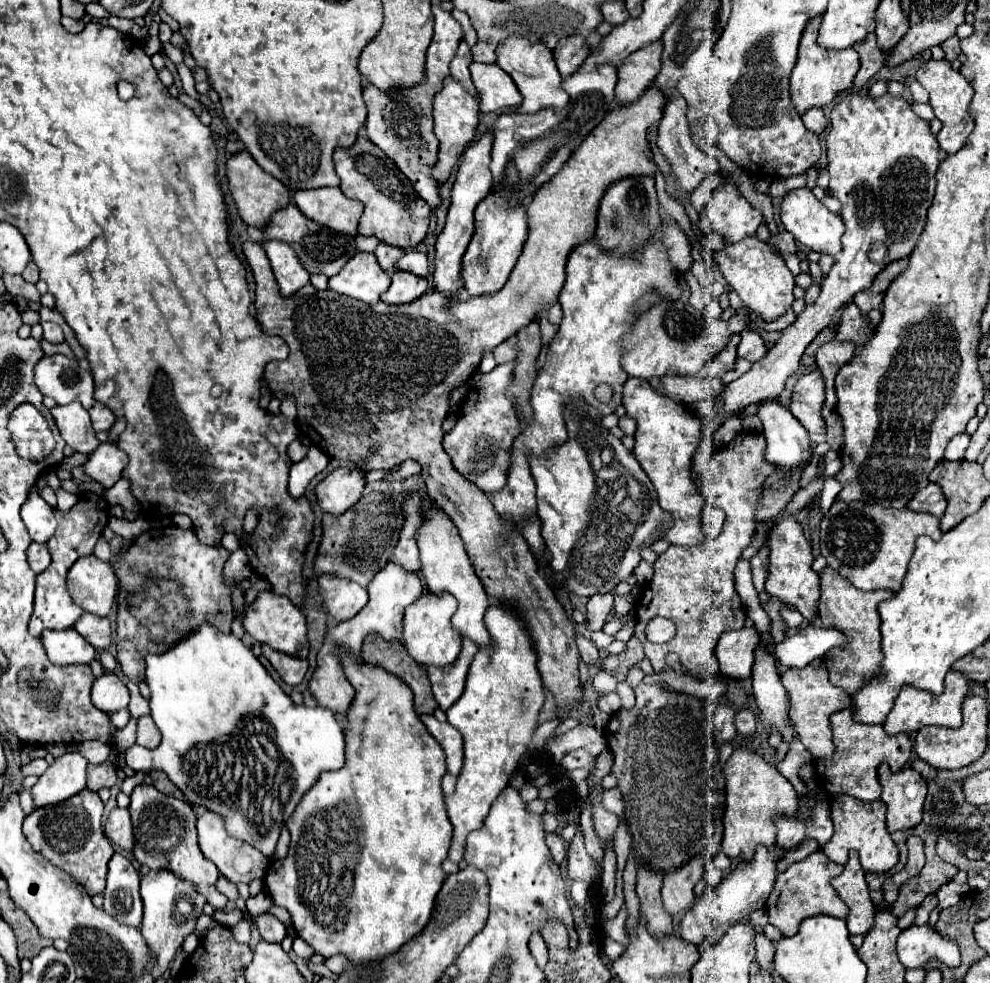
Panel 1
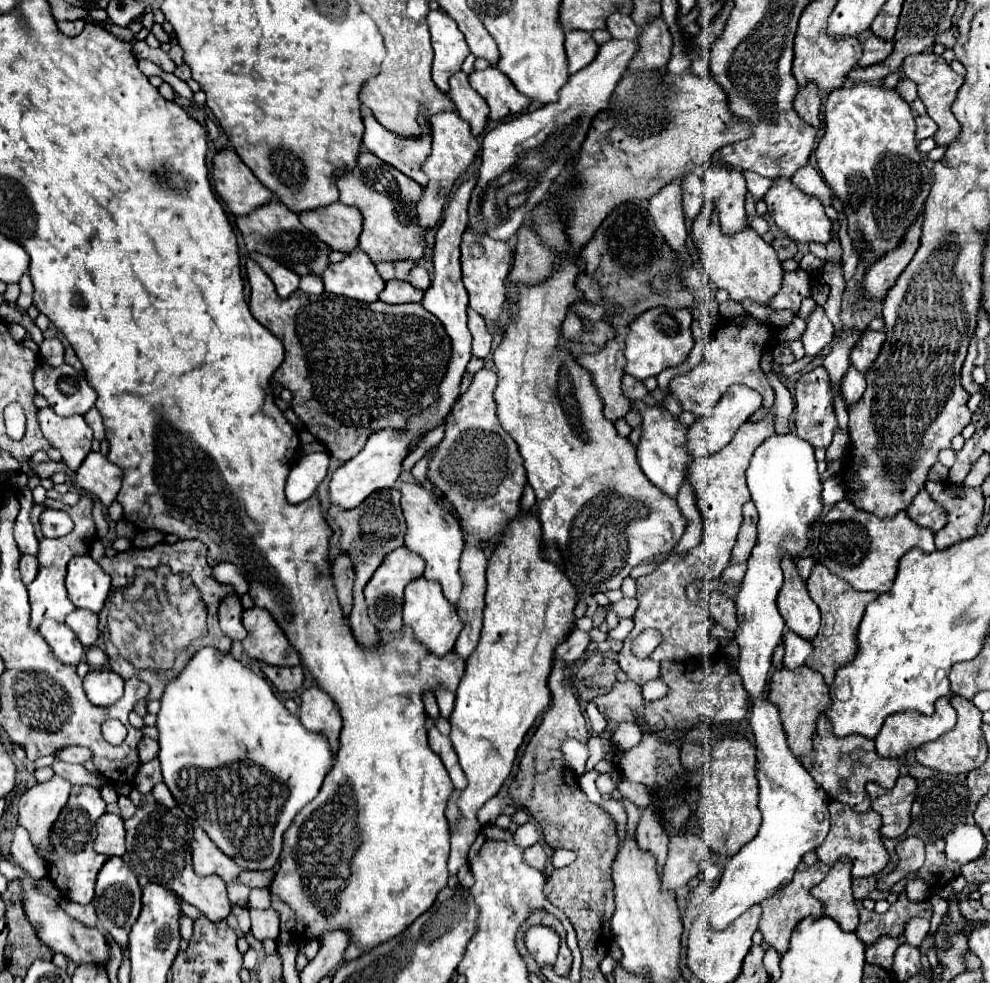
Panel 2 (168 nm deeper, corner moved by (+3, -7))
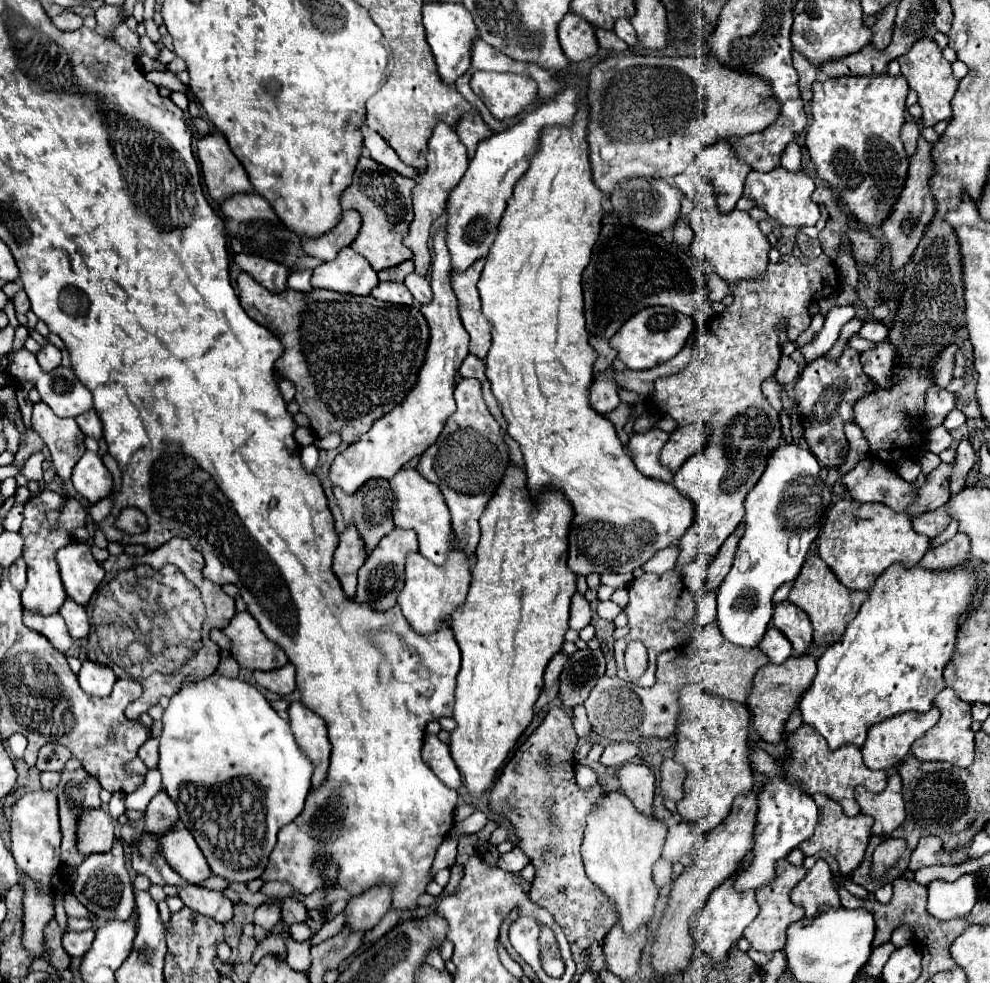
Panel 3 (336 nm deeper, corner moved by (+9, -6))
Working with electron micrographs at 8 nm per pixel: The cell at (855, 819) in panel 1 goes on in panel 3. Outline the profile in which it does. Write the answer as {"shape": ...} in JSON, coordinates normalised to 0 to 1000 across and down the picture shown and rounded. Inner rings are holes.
{"shape":[[[823,807],[821,809],[821,815],[825,817],[825,823],[827,823],[827,835],[825,835],[825,841],[823,841],[821,851],[815,854],[815,856],[811,856],[807,860],[807,864],[811,866],[811,870],[823,870],[827,866],[839,868],[843,872],[843,876],[847,878],[847,886],[852,890],[858,890],[872,876],[872,868],[876,864],[876,856],[878,856],[878,849],[880,849],[882,833],[878,833],[878,829],[856,831],[849,825],[849,821],[841,813],[837,813],[835,809],[831,809],[831,807]]]}

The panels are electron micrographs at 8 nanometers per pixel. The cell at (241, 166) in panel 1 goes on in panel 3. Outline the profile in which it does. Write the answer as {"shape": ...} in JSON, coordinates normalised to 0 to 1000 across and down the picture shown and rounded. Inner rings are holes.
{"shape":[[[223,135],[205,139],[199,148],[199,160],[203,164],[209,194],[217,204],[223,207],[229,202],[229,198],[256,194],[245,168],[235,158],[229,141]]]}

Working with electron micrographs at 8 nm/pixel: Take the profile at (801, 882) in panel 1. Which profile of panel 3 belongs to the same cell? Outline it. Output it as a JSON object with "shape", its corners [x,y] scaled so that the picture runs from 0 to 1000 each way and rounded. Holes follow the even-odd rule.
{"shape":[[[787,874],[783,878],[783,894],[781,894],[781,898],[775,900],[775,902],[767,902],[765,904],[765,919],[767,919],[769,927],[761,935],[761,939],[751,947],[751,953],[757,957],[759,965],[779,972],[781,967],[787,967],[787,965],[793,963],[793,957],[795,957],[795,949],[793,947],[795,947],[795,943],[799,939],[811,935],[811,927],[809,927],[809,923],[799,919],[797,906],[813,892],[813,886],[815,886],[813,882],[803,882],[795,874]]]}

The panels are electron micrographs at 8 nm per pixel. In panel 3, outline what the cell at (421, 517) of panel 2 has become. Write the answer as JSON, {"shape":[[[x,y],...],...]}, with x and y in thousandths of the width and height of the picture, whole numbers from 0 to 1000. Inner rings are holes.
{"shape":[[[405,477],[393,491],[395,491],[395,499],[399,502],[399,512],[397,512],[399,534],[405,538],[417,538],[421,542],[425,565],[429,565],[441,575],[449,573],[449,565],[454,561],[456,524],[441,493],[429,489],[421,477]]]}

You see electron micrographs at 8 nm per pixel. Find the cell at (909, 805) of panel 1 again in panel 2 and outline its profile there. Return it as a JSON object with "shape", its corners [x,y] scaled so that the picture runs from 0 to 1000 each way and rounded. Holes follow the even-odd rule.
{"shape":[[[908,789],[900,804],[894,804],[886,796],[876,798],[880,820],[890,828],[892,852],[908,852],[920,838],[920,818],[924,814],[926,796],[920,789]]]}

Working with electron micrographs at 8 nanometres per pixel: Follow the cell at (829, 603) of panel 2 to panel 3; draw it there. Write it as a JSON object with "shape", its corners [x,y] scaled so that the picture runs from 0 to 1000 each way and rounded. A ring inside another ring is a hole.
{"shape":[[[817,565],[813,569],[809,585],[803,589],[801,599],[795,607],[795,611],[803,613],[817,626],[821,640],[823,640],[821,652],[825,658],[835,658],[835,652],[843,654],[849,648],[849,644],[854,642],[856,634],[866,626],[866,622],[874,609],[876,609],[876,601],[862,601],[862,599],[856,599],[854,595],[849,595],[849,591],[843,587],[843,583],[837,579],[837,575],[827,565]]]}

